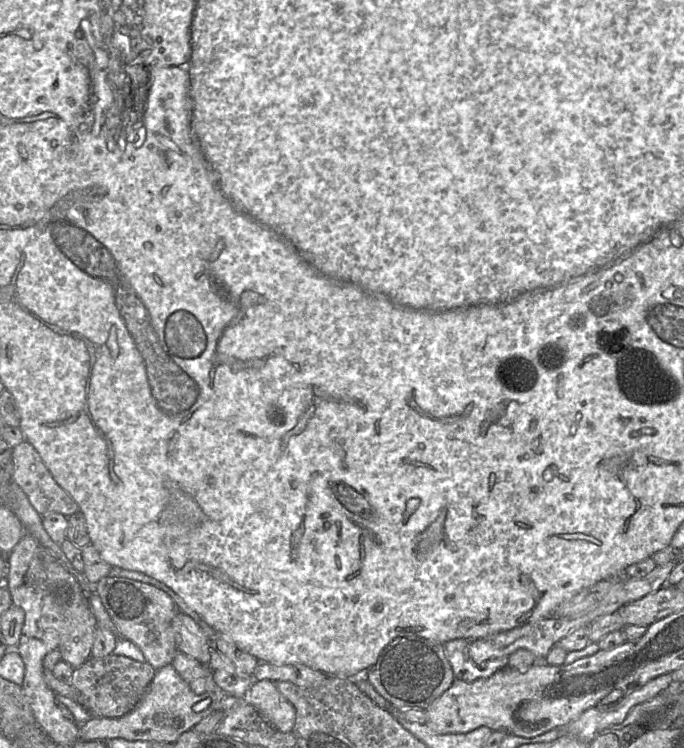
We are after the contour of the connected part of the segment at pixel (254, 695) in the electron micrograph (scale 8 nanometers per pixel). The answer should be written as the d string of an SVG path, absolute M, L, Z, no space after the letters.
M256 680L246 700L277 730L292 731L295 723L294 706L279 692L274 682Z

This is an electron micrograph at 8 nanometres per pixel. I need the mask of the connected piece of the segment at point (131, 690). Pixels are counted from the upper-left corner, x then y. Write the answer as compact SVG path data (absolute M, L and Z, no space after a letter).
M110 654L106 657L95 658L91 656L81 667L75 668L72 675L72 685L79 693L79 701L93 717L120 718L131 712L142 699L149 688L156 669L149 663L138 662L126 656Z

